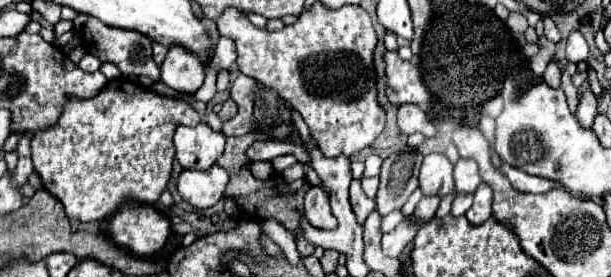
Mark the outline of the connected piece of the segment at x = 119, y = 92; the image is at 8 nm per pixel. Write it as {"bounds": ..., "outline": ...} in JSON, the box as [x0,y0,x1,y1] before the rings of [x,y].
{"bounds":[31,77,199,223],"outline":[[[119,77],[109,81],[105,89],[89,101],[69,101],[57,125],[35,133],[35,139],[31,141],[33,165],[43,179],[43,187],[63,203],[69,219],[83,223],[101,221],[107,215],[113,215],[113,211],[125,201],[149,205],[159,201],[173,169],[173,133],[179,125],[197,125],[199,121],[199,113],[189,103],[157,95],[139,87],[131,79]]]}

